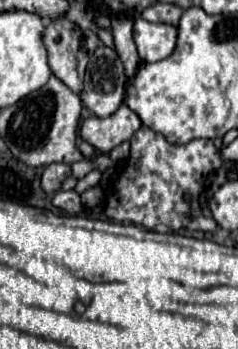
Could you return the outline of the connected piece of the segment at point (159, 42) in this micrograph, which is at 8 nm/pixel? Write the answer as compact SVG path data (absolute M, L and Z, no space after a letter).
M137 17L133 27L133 39L141 61L163 61L177 47L177 27L167 23L149 23Z

